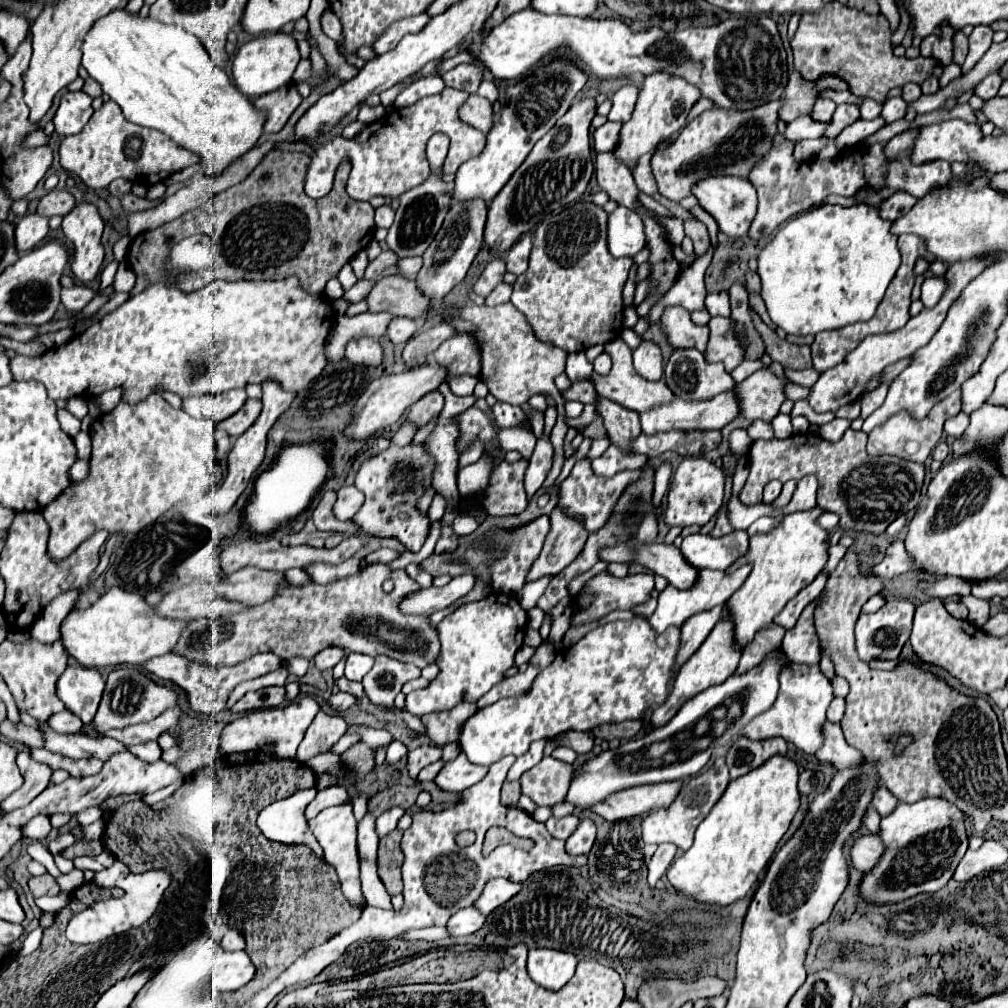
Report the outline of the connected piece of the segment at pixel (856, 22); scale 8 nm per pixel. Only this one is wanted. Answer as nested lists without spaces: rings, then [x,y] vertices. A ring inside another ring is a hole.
[[[838,1],[826,3],[818,13],[804,13],[792,45],[794,69],[804,81],[816,81],[820,75],[836,75],[848,83],[852,95],[870,97],[882,103],[890,89],[906,83],[922,83],[932,75],[936,61],[926,57],[908,59],[894,57],[890,49],[892,31],[882,13],[868,15],[852,7],[844,7]]]

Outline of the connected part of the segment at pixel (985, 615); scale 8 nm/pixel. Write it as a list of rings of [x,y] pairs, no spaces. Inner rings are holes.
[[[960,597],[960,601],[968,607],[970,615],[968,615],[968,621],[970,623],[986,623],[990,619],[990,601],[986,599],[978,599],[978,597]]]

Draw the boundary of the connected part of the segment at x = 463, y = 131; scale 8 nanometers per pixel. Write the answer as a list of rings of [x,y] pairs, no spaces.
[[[446,87],[440,95],[426,97],[416,101],[410,107],[394,109],[390,113],[384,113],[378,121],[364,127],[356,137],[346,139],[342,135],[332,137],[318,149],[314,149],[314,155],[310,157],[310,165],[304,179],[304,191],[308,197],[319,199],[327,195],[334,181],[335,169],[346,157],[350,157],[352,171],[348,177],[348,195],[356,201],[370,201],[372,197],[390,197],[396,199],[414,185],[420,185],[430,175],[430,165],[426,159],[426,141],[434,133],[446,133],[450,137],[450,151],[442,165],[442,175],[456,173],[458,167],[468,161],[470,157],[476,157],[480,149],[486,145],[486,135],[468,123],[460,121],[458,107],[462,99],[466,99],[466,93],[458,93],[450,87]]]

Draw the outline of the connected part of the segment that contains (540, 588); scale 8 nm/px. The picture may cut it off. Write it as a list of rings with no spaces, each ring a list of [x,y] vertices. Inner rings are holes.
[[[542,577],[542,581],[526,583],[526,585],[522,587],[522,591],[516,595],[518,603],[520,603],[526,611],[528,611],[528,609],[532,609],[532,607],[536,605],[536,601],[540,599],[540,595],[544,593],[544,589],[546,589],[546,585],[550,583],[550,579],[552,579],[552,577]]]

